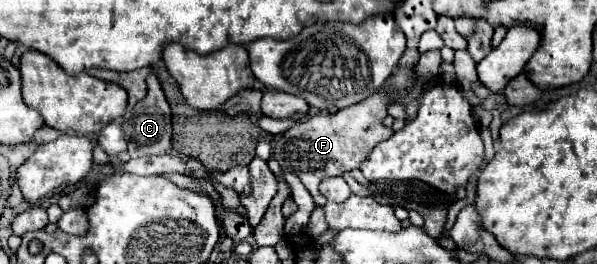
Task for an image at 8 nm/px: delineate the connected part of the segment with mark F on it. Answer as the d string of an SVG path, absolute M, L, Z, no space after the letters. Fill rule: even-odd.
M396 68L390 74L388 82L384 82L384 86L376 94L372 94L372 98L366 98L356 106L342 108L336 114L314 114L310 120L300 122L294 128L280 134L272 148L274 158L278 160L282 170L298 176L300 182L308 188L308 192L316 196L316 188L324 178L342 176L358 168L378 142L394 134L390 128L382 124L382 120L386 118L388 106L394 104L404 90L412 88L412 84L414 84L414 70Z

